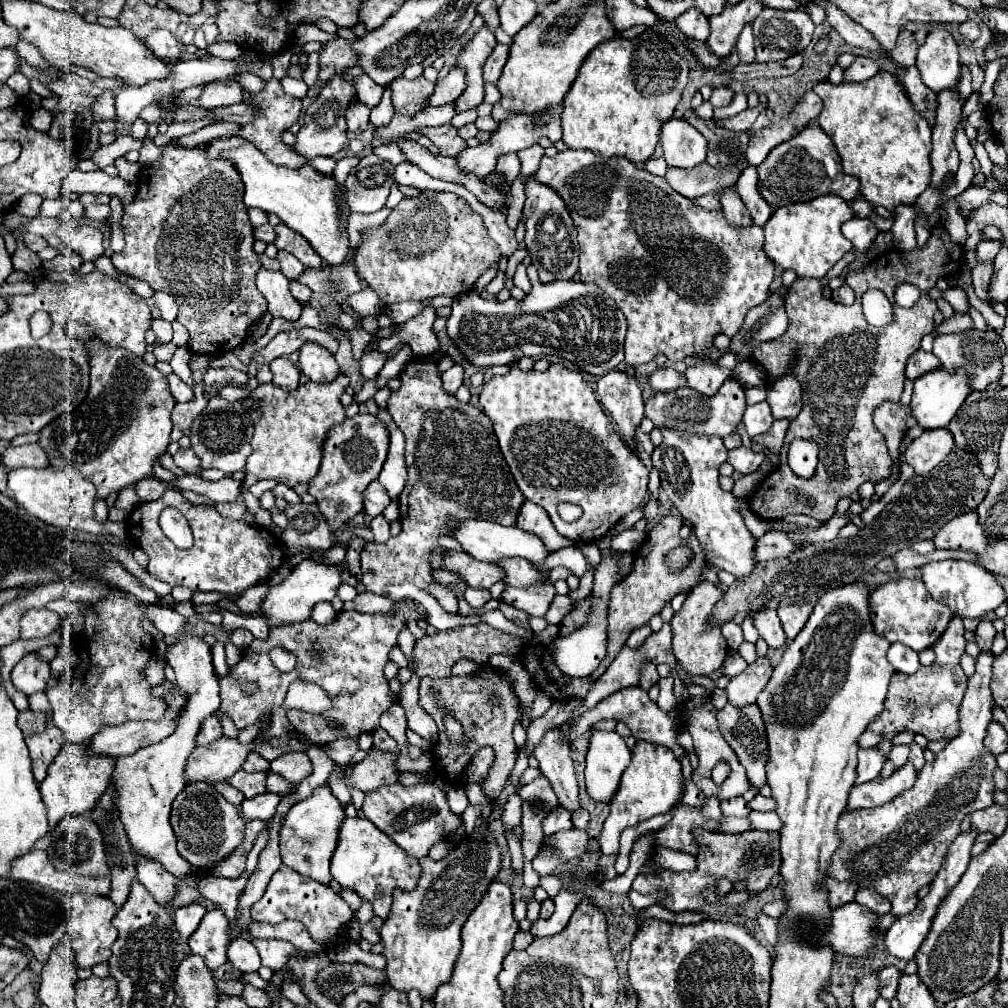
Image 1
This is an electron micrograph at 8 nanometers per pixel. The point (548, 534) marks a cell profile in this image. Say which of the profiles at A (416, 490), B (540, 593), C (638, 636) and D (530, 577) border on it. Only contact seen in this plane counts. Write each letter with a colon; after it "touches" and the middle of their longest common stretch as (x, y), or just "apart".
A: touches (518, 511)
B: apart
C: apart
D: apart

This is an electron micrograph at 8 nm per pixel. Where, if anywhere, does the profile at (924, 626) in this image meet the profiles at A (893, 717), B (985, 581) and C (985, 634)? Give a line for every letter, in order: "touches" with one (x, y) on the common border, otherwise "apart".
A: touches (943, 630)
B: touches (936, 599)
C: apart

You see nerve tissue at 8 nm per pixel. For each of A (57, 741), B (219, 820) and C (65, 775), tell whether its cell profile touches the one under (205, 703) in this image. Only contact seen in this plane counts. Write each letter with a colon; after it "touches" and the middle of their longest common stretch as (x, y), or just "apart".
A: apart
B: touches (174, 833)
C: touches (112, 773)

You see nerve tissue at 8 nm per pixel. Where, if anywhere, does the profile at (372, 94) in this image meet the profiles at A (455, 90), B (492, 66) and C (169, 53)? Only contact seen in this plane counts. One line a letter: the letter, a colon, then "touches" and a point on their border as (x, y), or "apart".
A: apart
B: apart
C: apart

